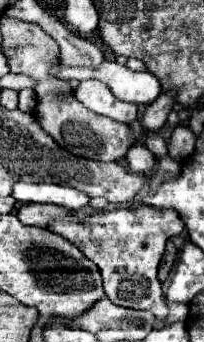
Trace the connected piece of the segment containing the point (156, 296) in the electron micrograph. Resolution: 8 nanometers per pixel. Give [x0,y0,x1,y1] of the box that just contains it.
[49,205,183,321]

